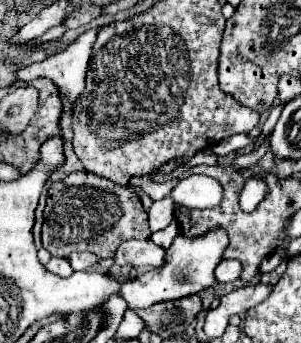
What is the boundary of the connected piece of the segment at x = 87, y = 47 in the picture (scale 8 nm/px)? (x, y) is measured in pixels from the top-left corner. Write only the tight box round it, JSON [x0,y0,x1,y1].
[17,29,99,113]

